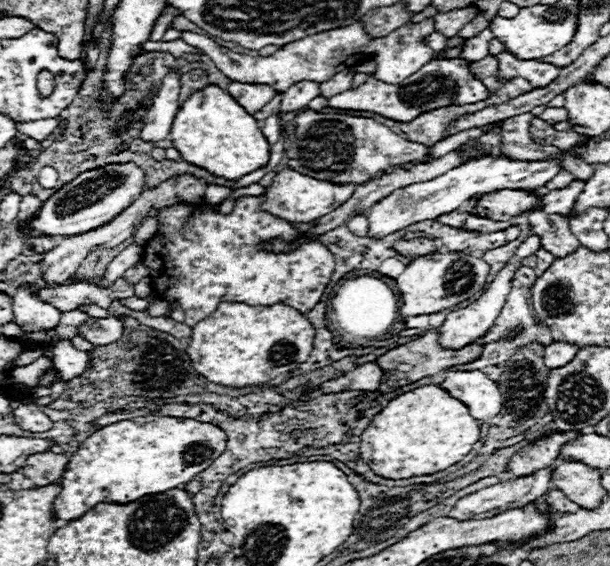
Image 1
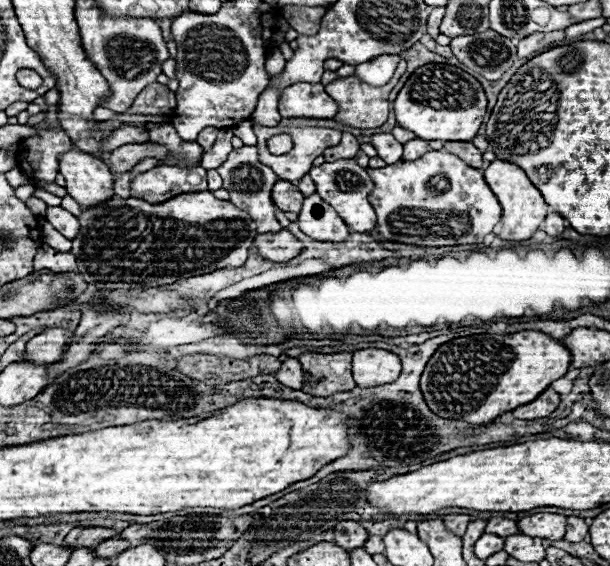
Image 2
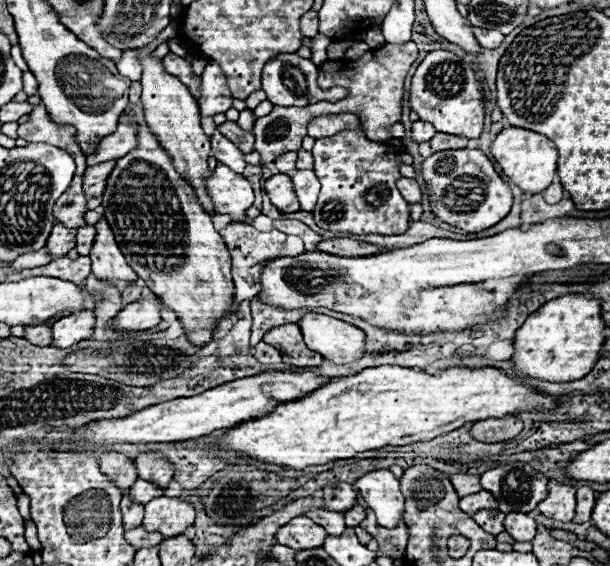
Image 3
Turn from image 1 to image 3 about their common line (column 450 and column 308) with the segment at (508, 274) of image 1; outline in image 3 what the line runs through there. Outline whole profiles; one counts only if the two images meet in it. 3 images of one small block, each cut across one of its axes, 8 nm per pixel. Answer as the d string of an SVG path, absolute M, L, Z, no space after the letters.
M308 312L296 322L304 342L322 358L336 364L348 364L364 354L364 332L348 322Z

